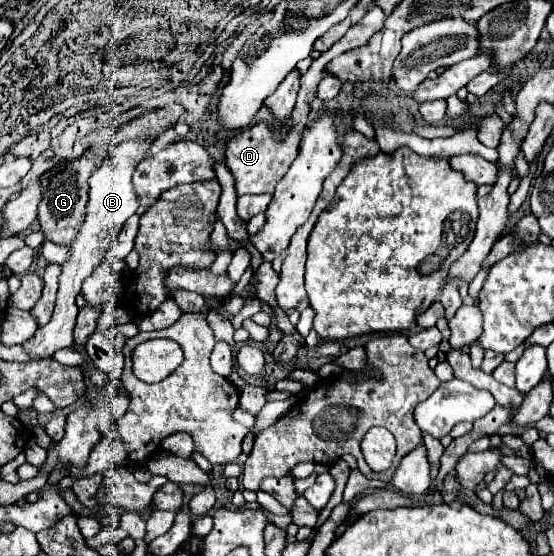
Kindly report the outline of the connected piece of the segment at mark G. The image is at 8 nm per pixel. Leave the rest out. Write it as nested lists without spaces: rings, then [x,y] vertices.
[[[81,155],[75,159],[61,161],[55,165],[51,171],[47,171],[41,179],[43,187],[43,199],[39,205],[39,223],[41,223],[41,233],[45,239],[69,247],[69,241],[77,237],[77,229],[81,221],[85,221],[85,203],[89,197],[89,177],[97,169],[97,161],[93,157]]]

